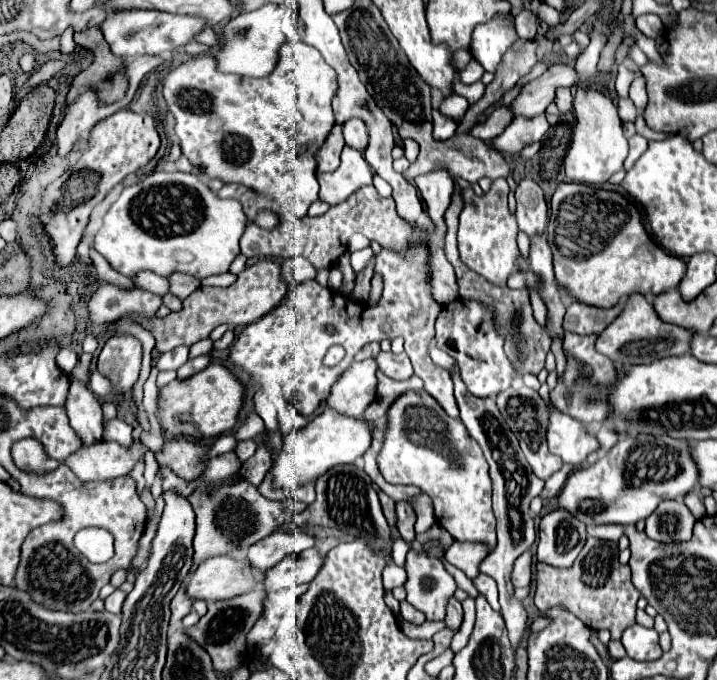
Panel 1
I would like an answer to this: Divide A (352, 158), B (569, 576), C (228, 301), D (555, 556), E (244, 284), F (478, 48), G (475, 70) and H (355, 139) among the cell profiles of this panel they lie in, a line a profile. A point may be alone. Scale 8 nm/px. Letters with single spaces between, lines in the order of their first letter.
A
B
C E
D
F
G
H

